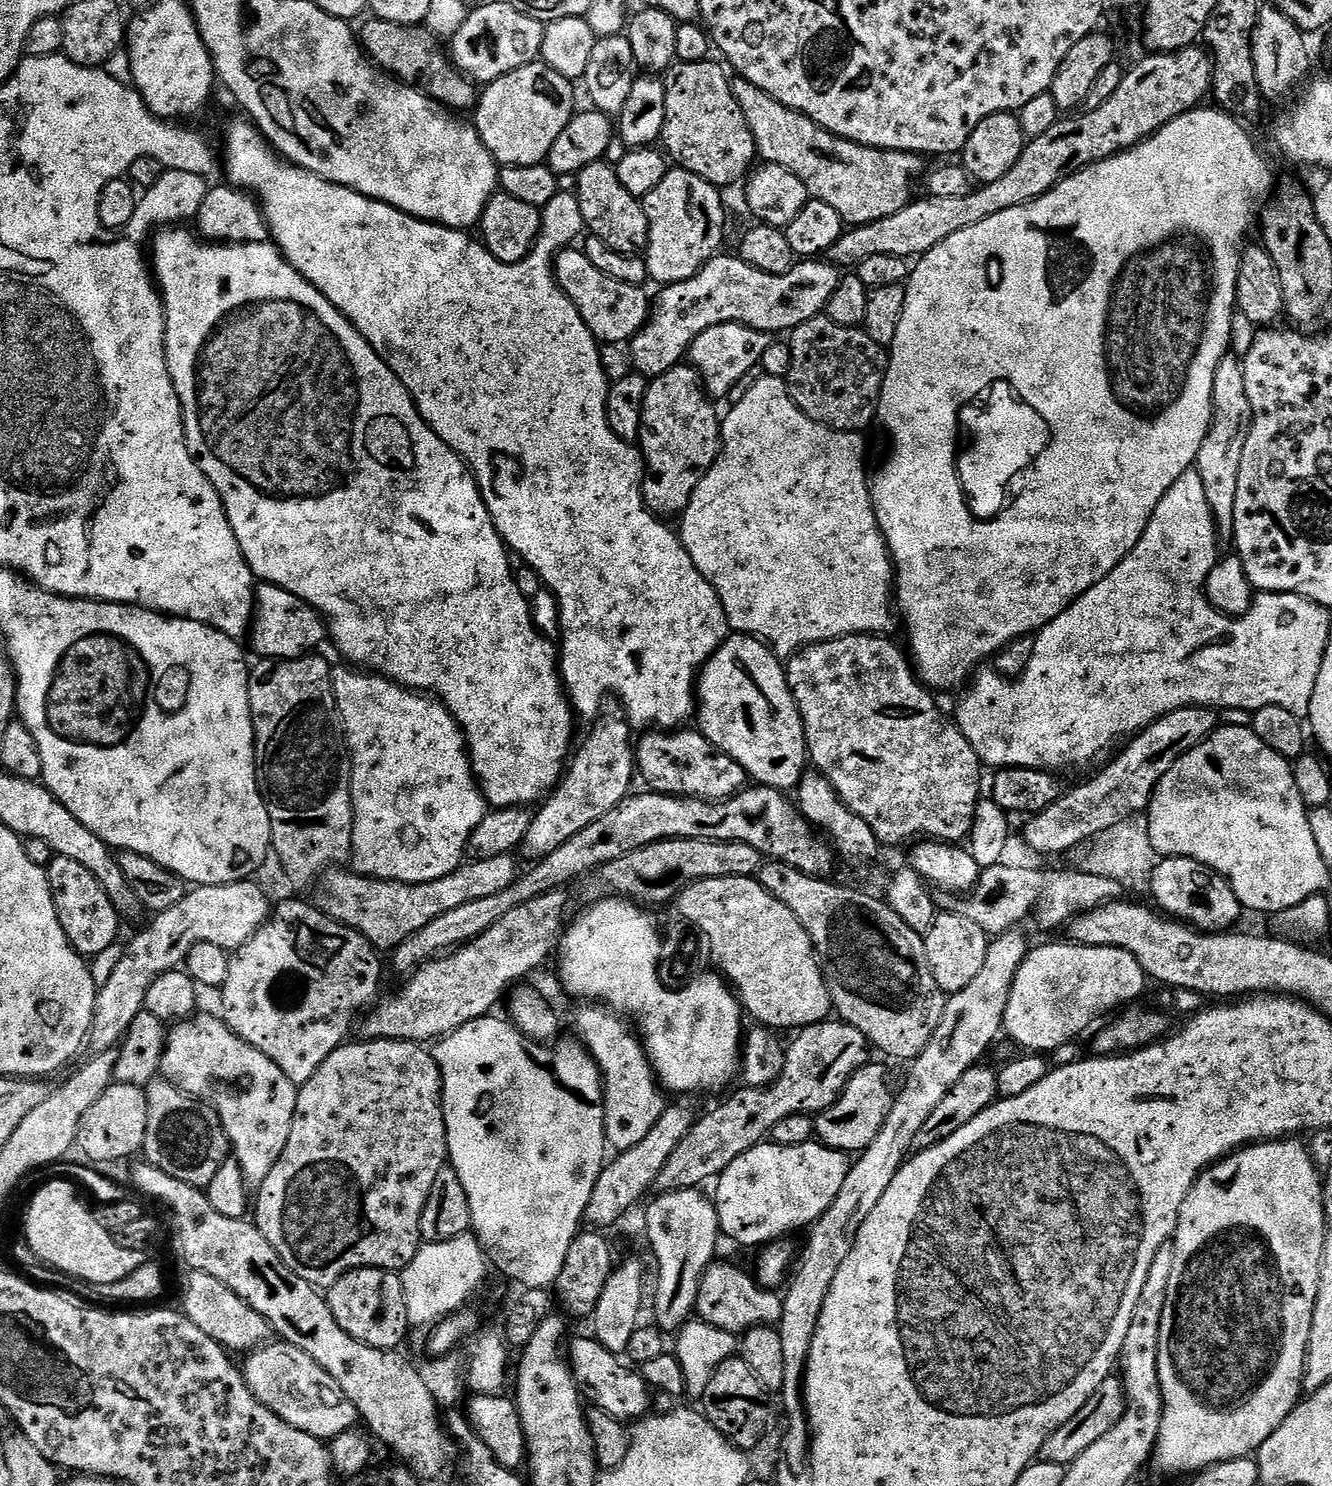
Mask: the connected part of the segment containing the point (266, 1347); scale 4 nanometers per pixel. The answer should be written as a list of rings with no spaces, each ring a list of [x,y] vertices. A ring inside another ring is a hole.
[[[285,1342],[261,1344],[243,1360],[244,1381],[254,1396],[295,1429],[327,1442],[342,1432],[351,1431],[359,1423],[356,1407],[334,1378],[298,1346]]]

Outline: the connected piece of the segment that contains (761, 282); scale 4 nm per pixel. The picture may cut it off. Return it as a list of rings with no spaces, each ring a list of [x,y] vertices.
[[[717,254],[704,263],[694,274],[694,278],[686,278],[677,284],[661,287],[660,297],[655,297],[652,315],[644,329],[630,341],[632,363],[635,371],[646,377],[666,374],[674,365],[681,363],[689,355],[692,343],[702,334],[702,330],[710,330],[710,326],[723,324],[744,324],[759,332],[775,334],[775,332],[791,333],[792,329],[802,326],[802,322],[810,322],[810,318],[821,315],[827,309],[830,298],[834,298],[834,290],[840,285],[841,269],[829,264],[824,258],[804,258],[793,264],[790,271],[779,276],[766,274],[754,266],[750,266],[739,255],[724,256]]]

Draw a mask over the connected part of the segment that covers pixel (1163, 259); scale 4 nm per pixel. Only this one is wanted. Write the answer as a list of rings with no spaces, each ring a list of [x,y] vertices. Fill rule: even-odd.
[[[1197,106],[1191,112],[1174,118],[1133,148],[1127,148],[1116,156],[1065,176],[1062,182],[1058,182],[1058,186],[1054,186],[1046,194],[1031,200],[1028,204],[1002,210],[994,214],[994,218],[977,219],[970,226],[966,226],[966,230],[958,230],[958,234],[950,234],[950,238],[938,242],[938,246],[934,246],[926,255],[919,257],[911,269],[906,281],[906,306],[902,306],[902,322],[898,322],[898,334],[894,334],[894,342],[888,352],[888,369],[886,378],[882,382],[878,409],[878,424],[888,431],[888,436],[892,439],[892,453],[889,454],[888,461],[881,466],[880,473],[877,476],[875,473],[871,477],[870,487],[878,526],[886,538],[892,555],[894,596],[898,601],[899,611],[900,608],[904,611],[904,624],[908,627],[909,645],[907,644],[907,647],[910,649],[911,659],[914,661],[914,667],[921,681],[929,689],[956,688],[960,683],[963,685],[983,665],[980,663],[987,656],[988,659],[995,657],[996,653],[1001,652],[1010,642],[1039,632],[1054,618],[1058,618],[1058,614],[1066,611],[1078,597],[1086,594],[1090,586],[1102,582],[1102,578],[1106,578],[1106,574],[1110,574],[1110,570],[1114,570],[1114,566],[1118,566],[1118,562],[1122,562],[1122,558],[1126,558],[1126,554],[1130,554],[1130,550],[1138,546],[1138,538],[1142,538],[1166,490],[1170,490],[1170,486],[1174,486],[1174,482],[1178,482],[1178,478],[1182,478],[1182,474],[1186,474],[1186,470],[1196,463],[1198,452],[1206,439],[1207,432],[1212,427],[1214,376],[1218,374],[1218,366],[1222,358],[1229,355],[1231,349],[1228,347],[1232,344],[1232,319],[1237,319],[1238,316],[1236,294],[1240,287],[1240,258],[1246,247],[1244,239],[1254,232],[1258,224],[1258,213],[1266,198],[1271,197],[1274,192],[1272,164],[1264,157],[1263,150],[1256,145],[1255,138],[1240,125],[1243,123],[1219,106],[1204,107]],[[984,448],[1008,448],[1008,452],[1016,448],[1016,468],[1012,468],[1016,476],[1008,476],[1008,468],[996,468],[996,476],[992,476],[992,460],[988,460],[988,452],[984,452]]]

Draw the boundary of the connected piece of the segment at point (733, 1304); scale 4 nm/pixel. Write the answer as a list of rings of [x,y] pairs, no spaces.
[[[719,1260],[709,1264],[700,1279],[695,1315],[710,1326],[718,1326],[718,1330],[726,1330],[737,1338],[751,1328],[776,1328],[782,1318],[783,1295],[779,1291],[761,1287],[751,1271],[743,1272],[736,1264]]]

